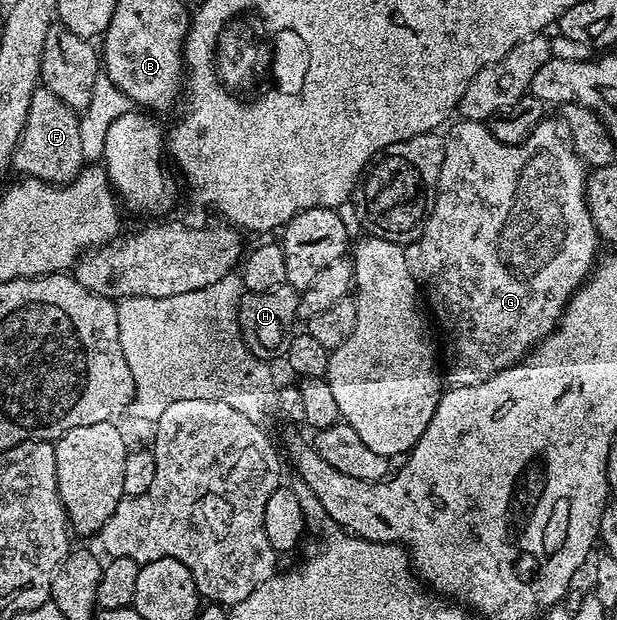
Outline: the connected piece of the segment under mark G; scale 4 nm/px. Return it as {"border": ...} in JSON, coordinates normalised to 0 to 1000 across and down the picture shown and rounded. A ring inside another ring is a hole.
{"border":[[[895,190],[878,194],[870,202],[870,208],[844,232],[809,229],[809,223],[797,219],[791,205],[776,194],[742,192],[739,198],[741,202],[729,210],[728,219],[724,218],[721,226],[718,274],[712,274],[708,316],[702,321],[702,337],[681,366],[682,381],[679,385],[668,387],[656,400],[656,415],[660,416],[660,429],[669,447],[676,450],[687,482],[690,477],[697,494],[702,495],[703,511],[700,510],[700,515],[705,523],[705,515],[708,515],[708,523],[715,527],[716,539],[721,540],[718,574],[720,579],[721,574],[728,579],[726,611],[729,606],[734,611],[729,615],[736,621],[760,623],[796,610],[809,597],[827,594],[903,527],[909,505],[914,503],[917,490],[922,489],[924,477],[948,456],[964,431],[964,421],[969,418],[968,387],[971,389],[971,376],[955,344],[950,266],[942,253],[929,244],[917,208],[908,198],[903,202]]]}

